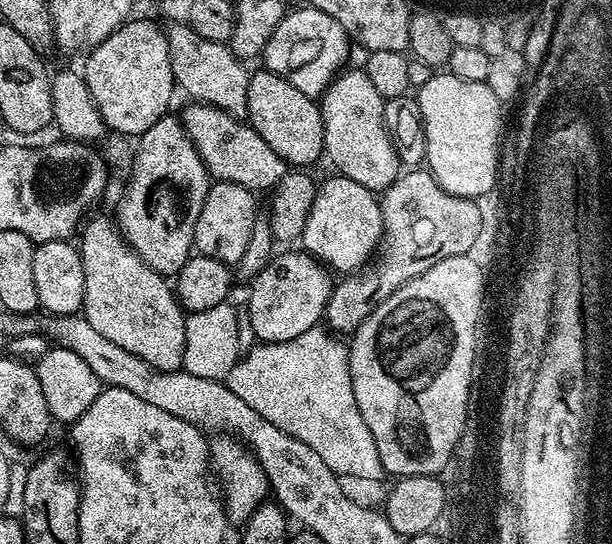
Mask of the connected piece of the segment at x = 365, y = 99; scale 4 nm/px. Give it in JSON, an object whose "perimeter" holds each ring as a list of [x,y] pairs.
{"perimeter":[[[348,67],[331,81],[324,90],[323,97],[319,98],[320,114],[324,124],[324,151],[327,160],[332,160],[332,165],[337,174],[354,179],[354,183],[362,183],[362,187],[373,191],[383,191],[390,188],[402,172],[398,155],[394,151],[394,143],[384,126],[385,98],[378,95],[378,91],[364,74],[363,68]]]}

